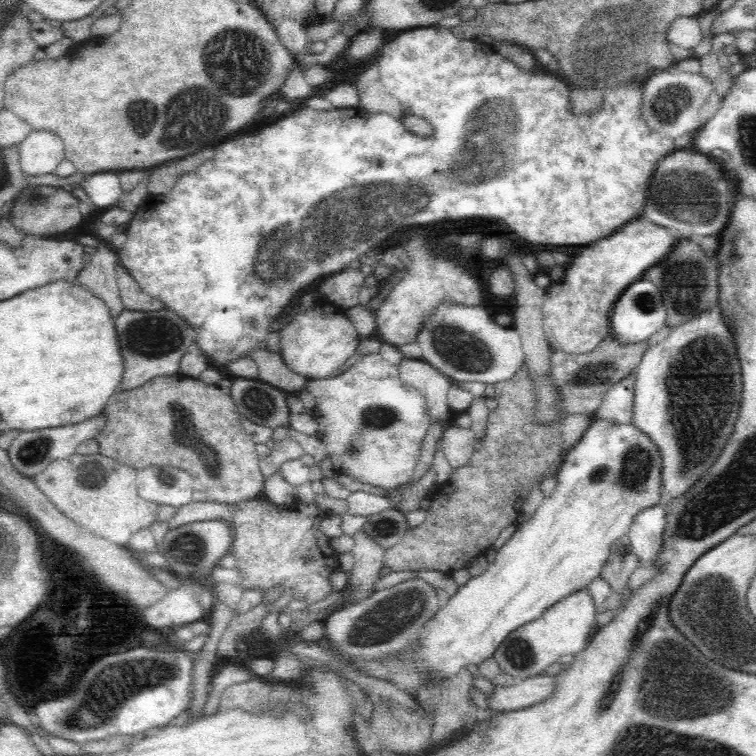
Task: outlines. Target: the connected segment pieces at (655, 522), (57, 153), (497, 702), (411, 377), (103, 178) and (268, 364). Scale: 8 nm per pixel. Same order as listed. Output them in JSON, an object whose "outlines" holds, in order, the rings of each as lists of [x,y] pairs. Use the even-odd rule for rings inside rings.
{"outlines":[[[[660,504],[640,511],[627,532],[632,552],[643,564],[653,564],[662,548],[667,507]]],[[[32,129],[32,132],[17,146],[21,170],[26,176],[54,173],[58,164],[66,159],[64,141],[48,129]]],[[[544,673],[528,679],[522,679],[512,687],[494,687],[492,695],[488,695],[490,711],[510,712],[531,707],[533,704],[546,701],[552,696],[557,681],[554,676]]],[[[405,358],[397,367],[400,378],[424,395],[430,424],[438,420],[443,423],[444,427],[451,424],[447,392],[454,380],[442,374],[422,358]]],[[[100,172],[94,173],[92,178],[86,178],[82,182],[82,189],[86,191],[92,204],[97,208],[112,208],[117,206],[123,189],[118,179],[120,172]]],[[[255,348],[247,356],[256,361],[259,379],[287,393],[300,392],[308,378],[298,374],[286,365],[280,351],[271,352],[266,348]]]]}

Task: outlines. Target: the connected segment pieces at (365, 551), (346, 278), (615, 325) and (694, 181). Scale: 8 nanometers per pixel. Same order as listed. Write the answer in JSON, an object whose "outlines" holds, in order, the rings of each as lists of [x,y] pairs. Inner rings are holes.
{"outlines":[[[[362,529],[353,534],[355,545],[351,550],[354,556],[353,567],[349,570],[347,578],[348,598],[346,605],[359,603],[375,592],[375,582],[385,571],[385,548],[376,544]]],[[[346,268],[329,275],[319,287],[319,294],[330,304],[344,310],[359,305],[358,292],[365,275],[360,269]]],[[[642,278],[630,284],[616,302],[618,304],[614,304],[614,310],[610,316],[615,339],[626,338],[628,344],[639,343],[646,341],[652,334],[666,326],[667,310],[663,304],[663,296],[658,287],[648,279]]],[[[676,149],[659,163],[649,184],[649,197],[642,217],[667,228],[678,239],[700,239],[720,234],[727,226],[736,197],[729,185],[739,184],[736,174],[730,168],[722,178],[719,160],[698,151]],[[720,186],[728,188],[722,192]]]]}

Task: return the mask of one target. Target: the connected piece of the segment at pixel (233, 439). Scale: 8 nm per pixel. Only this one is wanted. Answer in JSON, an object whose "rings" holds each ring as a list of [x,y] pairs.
{"rings":[[[180,372],[170,376],[159,376],[154,379],[147,380],[146,383],[140,385],[139,387],[123,391],[117,390],[112,396],[110,396],[101,412],[105,414],[107,421],[104,428],[102,428],[98,434],[93,436],[93,439],[98,442],[98,447],[100,447],[100,455],[112,458],[120,464],[131,466],[137,471],[146,468],[148,465],[175,466],[180,470],[188,472],[188,474],[194,477],[193,489],[204,492],[206,500],[208,501],[232,505],[244,500],[254,499],[262,494],[265,477],[262,473],[260,473],[260,467],[258,467],[258,460],[260,459],[260,456],[255,450],[255,442],[252,440],[252,437],[243,430],[239,420],[237,407],[231,399],[231,396],[228,393],[225,393],[216,384],[207,385],[198,378],[190,378],[182,375]]]}

